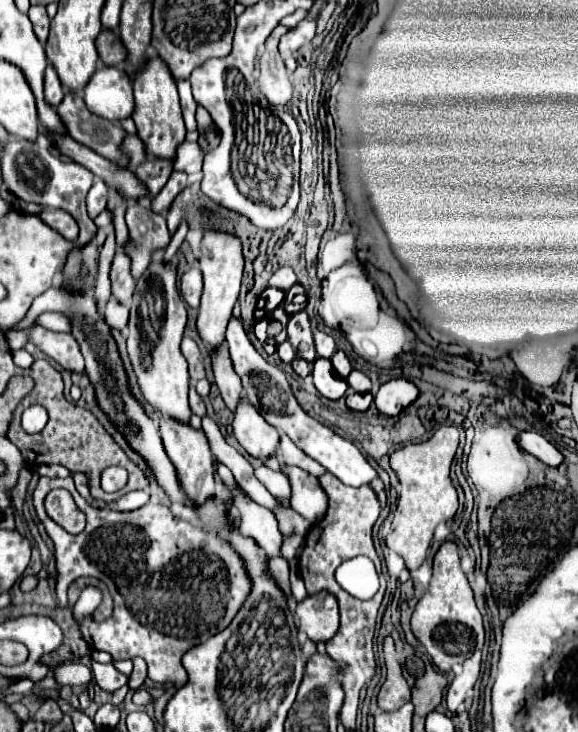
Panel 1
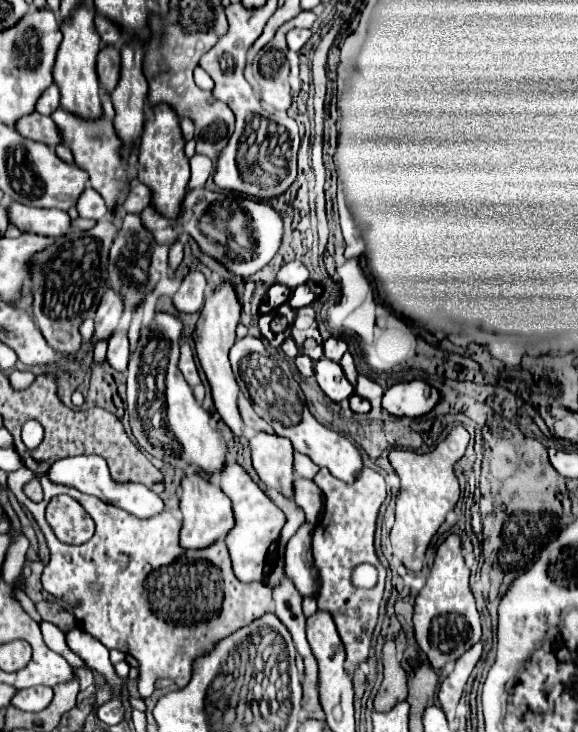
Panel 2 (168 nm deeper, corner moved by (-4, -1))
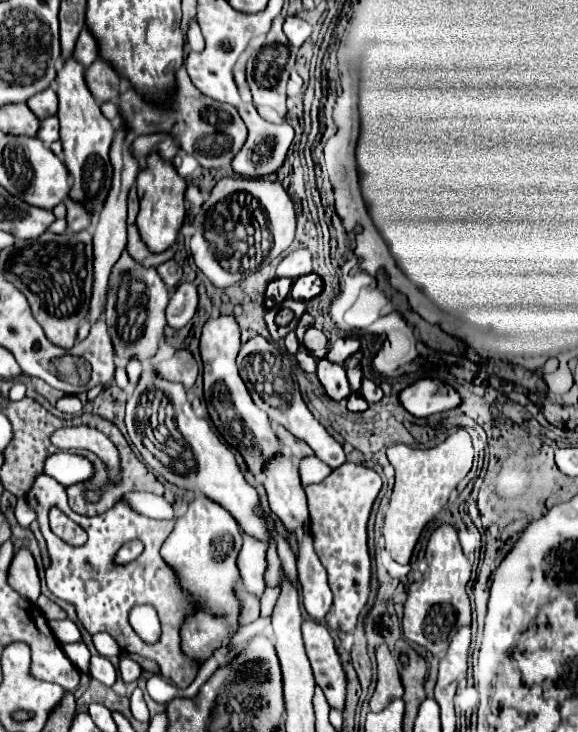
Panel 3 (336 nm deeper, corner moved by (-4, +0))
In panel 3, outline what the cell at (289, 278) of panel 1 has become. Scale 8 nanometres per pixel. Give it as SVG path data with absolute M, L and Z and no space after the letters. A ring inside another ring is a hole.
M296 249L296 251L292 251L276 267L276 275L278 277L298 279L298 277L308 275L308 273L312 273L312 255L310 255L308 249Z

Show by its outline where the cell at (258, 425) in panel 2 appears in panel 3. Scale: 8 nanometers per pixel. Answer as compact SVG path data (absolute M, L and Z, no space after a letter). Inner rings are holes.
M278 427L278 439L280 439L280 445L296 459L312 455L312 449L308 445L304 445L302 441L298 441L294 435L290 435L284 427Z

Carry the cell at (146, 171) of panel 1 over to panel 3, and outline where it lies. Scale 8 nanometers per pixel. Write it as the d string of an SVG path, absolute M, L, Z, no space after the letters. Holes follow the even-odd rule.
M132 187L128 195L128 223L134 223L136 215L138 215L138 195L136 195L136 187Z

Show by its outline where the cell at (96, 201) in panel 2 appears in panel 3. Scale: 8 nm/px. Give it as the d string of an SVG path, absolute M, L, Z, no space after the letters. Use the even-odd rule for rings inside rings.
M70 197L64 201L64 205L66 205L66 209L68 209L68 215L66 215L68 227L70 227L72 231L82 231L82 229L90 227L90 223L92 223L92 213L90 213L84 205L76 203L76 201L70 199Z

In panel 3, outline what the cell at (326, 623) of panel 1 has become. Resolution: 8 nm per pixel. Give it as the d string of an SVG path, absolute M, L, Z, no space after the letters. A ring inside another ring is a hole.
M306 619L302 623L302 637L316 685L324 691L328 705L342 713L348 681L330 631L322 623Z

